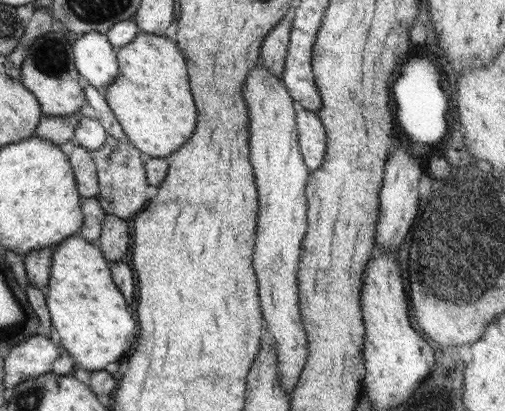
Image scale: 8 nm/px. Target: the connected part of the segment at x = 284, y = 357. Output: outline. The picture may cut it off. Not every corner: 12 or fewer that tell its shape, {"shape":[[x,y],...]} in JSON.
{"shape":[[292,19],[242,89],[259,209],[265,341],[290,395],[307,361],[299,311],[311,169],[280,75]]}

